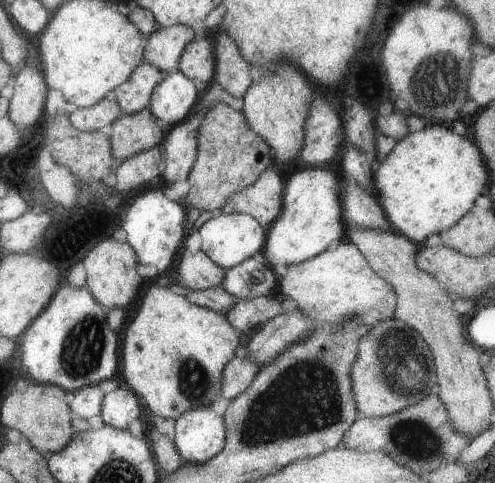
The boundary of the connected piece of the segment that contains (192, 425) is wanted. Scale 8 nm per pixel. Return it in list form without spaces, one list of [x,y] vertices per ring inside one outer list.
[[[211,406],[186,411],[176,419],[174,446],[181,464],[202,464],[225,447],[225,418]]]

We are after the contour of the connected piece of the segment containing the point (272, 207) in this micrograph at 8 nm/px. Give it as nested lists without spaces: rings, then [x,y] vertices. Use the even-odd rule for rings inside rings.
[[[270,166],[252,186],[234,192],[220,212],[252,216],[268,230],[282,212],[284,187],[280,174]]]

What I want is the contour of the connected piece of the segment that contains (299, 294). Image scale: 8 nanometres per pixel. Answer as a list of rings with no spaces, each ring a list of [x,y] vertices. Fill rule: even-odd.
[[[348,240],[329,247],[314,258],[286,266],[278,279],[278,290],[286,296],[288,304],[296,306],[314,322],[338,324],[354,318],[371,327],[394,318],[397,306],[395,290],[370,268],[358,247]]]

